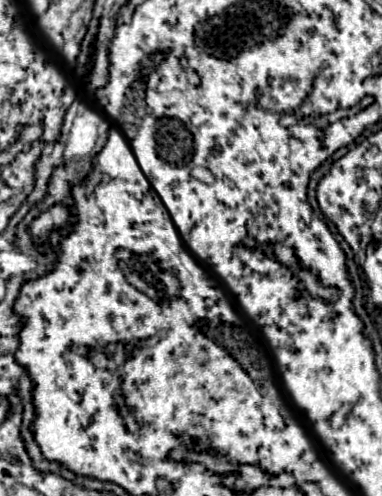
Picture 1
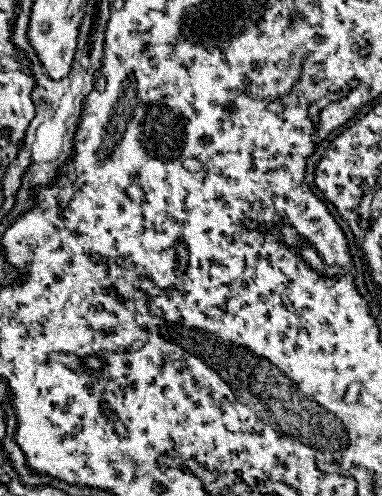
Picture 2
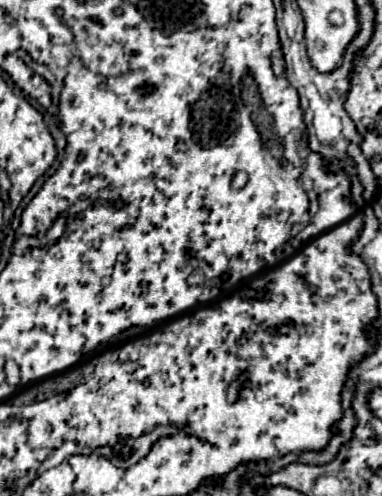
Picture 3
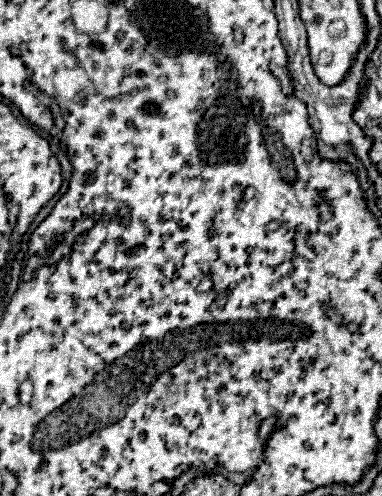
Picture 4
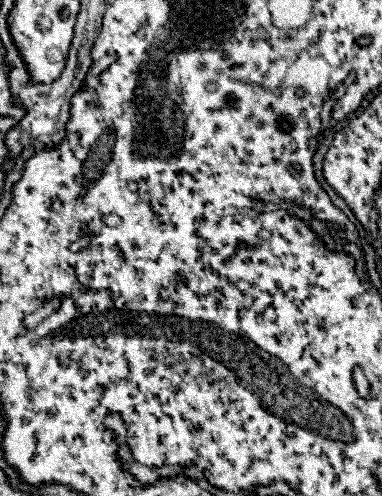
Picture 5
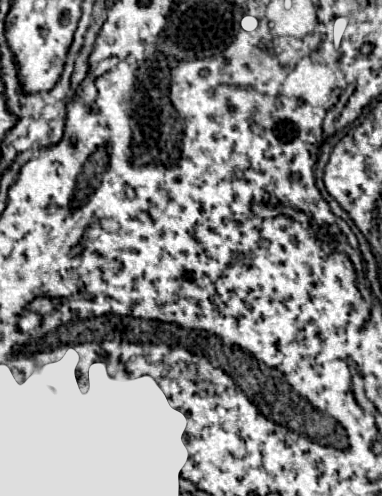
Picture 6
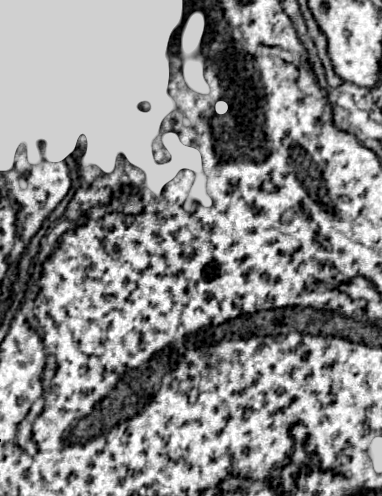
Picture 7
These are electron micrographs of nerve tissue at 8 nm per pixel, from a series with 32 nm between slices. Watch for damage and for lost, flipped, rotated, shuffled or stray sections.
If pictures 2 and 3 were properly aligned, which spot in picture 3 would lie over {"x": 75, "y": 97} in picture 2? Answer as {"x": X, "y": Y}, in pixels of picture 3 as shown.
{"x": 302, "y": 86}

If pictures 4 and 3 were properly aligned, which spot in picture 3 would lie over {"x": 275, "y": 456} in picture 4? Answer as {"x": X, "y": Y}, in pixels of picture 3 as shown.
{"x": 243, "y": 422}

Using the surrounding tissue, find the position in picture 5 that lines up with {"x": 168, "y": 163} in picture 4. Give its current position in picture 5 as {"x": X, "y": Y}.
{"x": 214, "y": 156}

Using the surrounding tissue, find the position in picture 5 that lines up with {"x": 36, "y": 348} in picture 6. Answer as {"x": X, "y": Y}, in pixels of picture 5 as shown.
{"x": 39, "y": 343}

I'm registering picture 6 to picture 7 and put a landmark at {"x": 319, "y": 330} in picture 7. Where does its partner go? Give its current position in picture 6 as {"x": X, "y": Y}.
{"x": 83, "y": 339}

